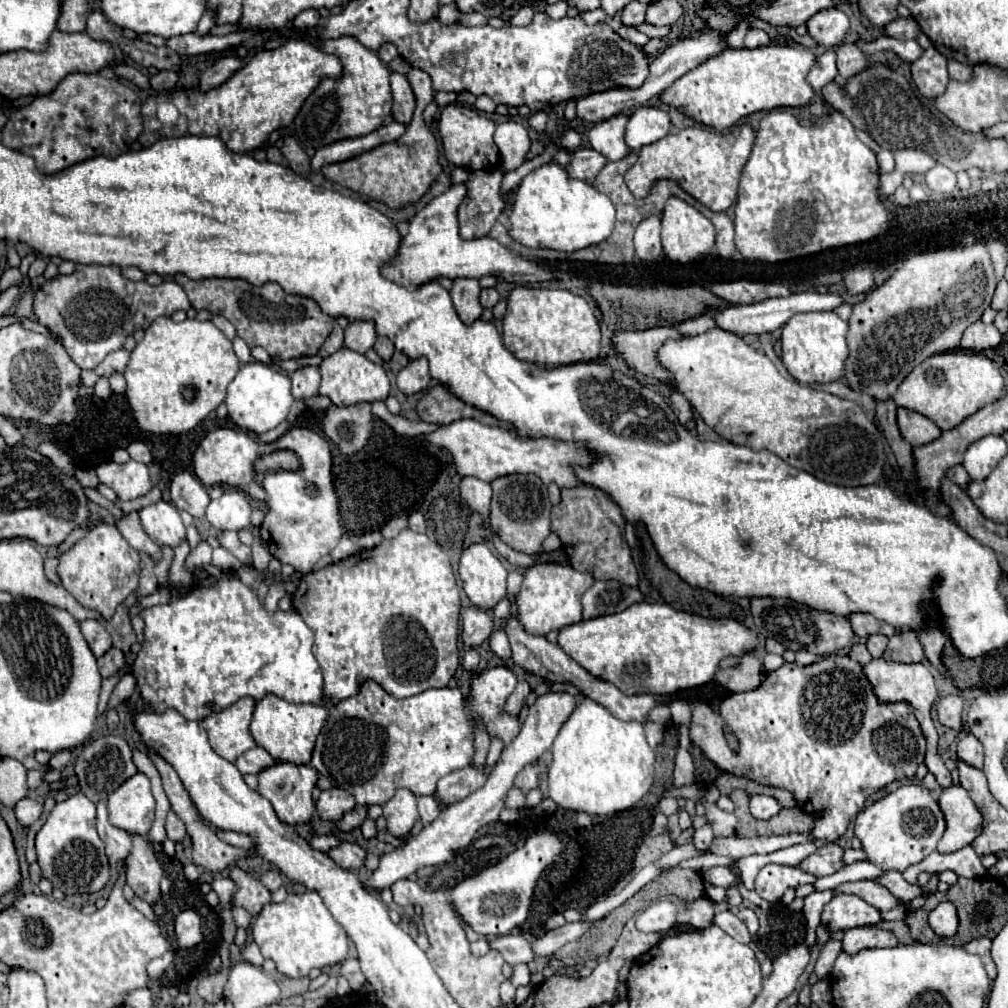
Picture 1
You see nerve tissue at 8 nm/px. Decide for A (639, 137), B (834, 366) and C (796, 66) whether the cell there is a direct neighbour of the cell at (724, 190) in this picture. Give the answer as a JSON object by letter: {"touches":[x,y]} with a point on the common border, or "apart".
{"A":{"touches":[655,141]},"B":"apart","C":{"touches":[726,129]}}

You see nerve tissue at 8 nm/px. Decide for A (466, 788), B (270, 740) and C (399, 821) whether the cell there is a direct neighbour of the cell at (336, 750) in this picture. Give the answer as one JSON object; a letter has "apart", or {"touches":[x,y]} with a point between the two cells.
{"A":{"touches":[450,773]},"B":{"touches":[318,735]},"C":{"touches":[397,790]}}

